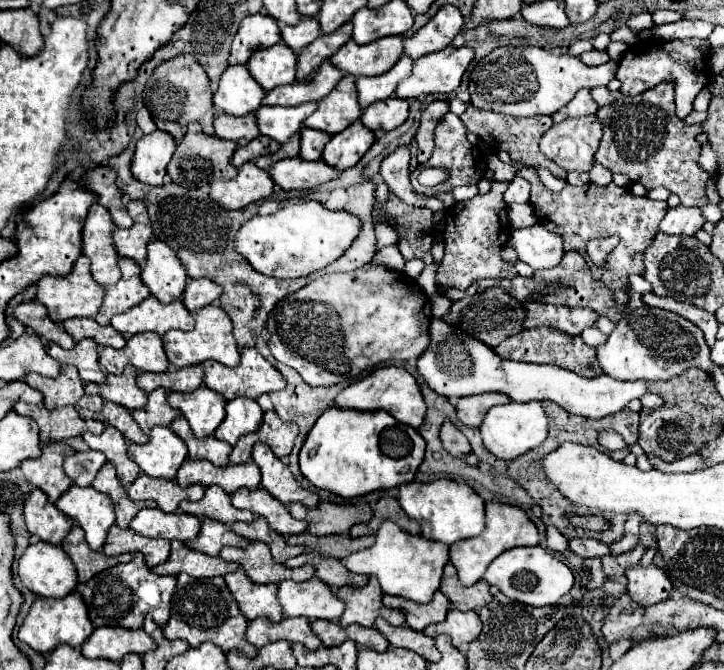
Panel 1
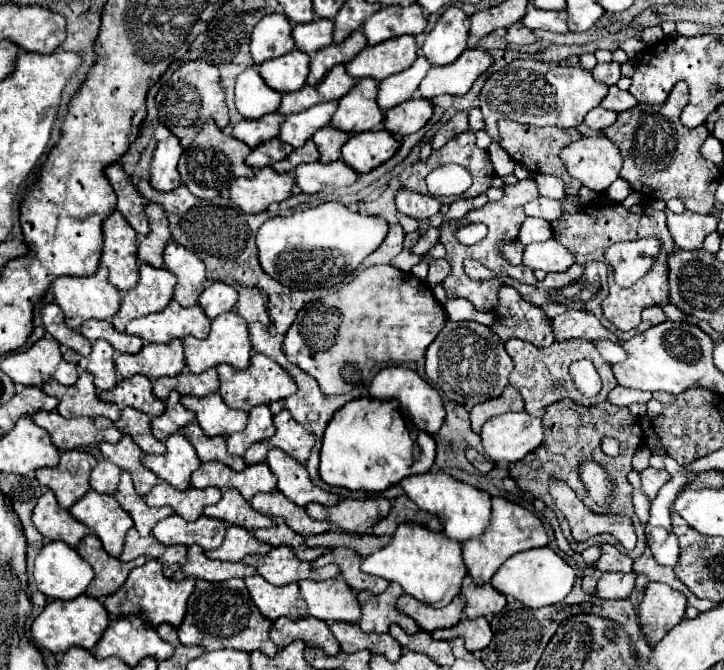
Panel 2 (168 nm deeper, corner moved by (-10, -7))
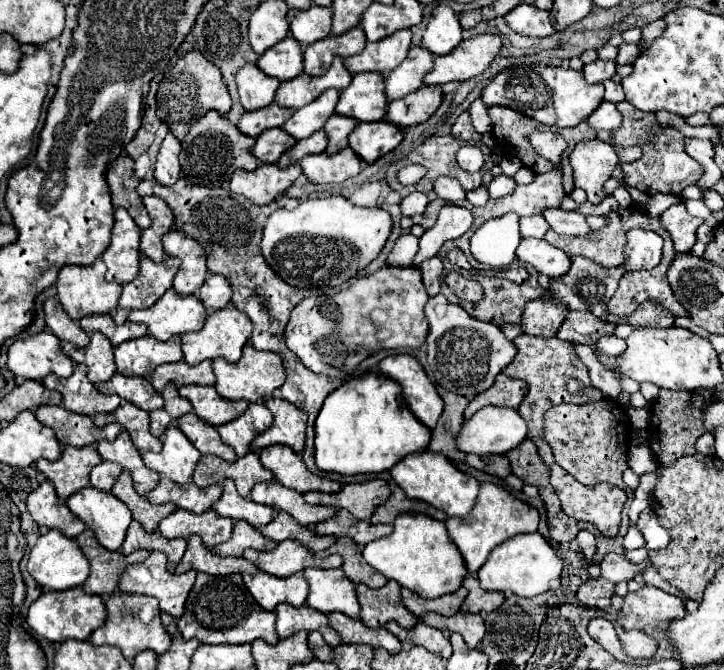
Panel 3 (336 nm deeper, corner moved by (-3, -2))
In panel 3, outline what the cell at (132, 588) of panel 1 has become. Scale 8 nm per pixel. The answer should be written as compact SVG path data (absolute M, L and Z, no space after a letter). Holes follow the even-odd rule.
M151 552L145 562L131 564L131 566L125 568L125 572L121 574L121 580L119 580L117 588L119 588L121 594L145 594L145 596L157 598L161 612L171 614L177 620L183 614L185 600L189 596L189 590L191 590L191 586L195 582L197 572L189 570L189 572L183 572L183 574L171 574L171 572L167 572L165 562L167 562L167 556L163 552Z

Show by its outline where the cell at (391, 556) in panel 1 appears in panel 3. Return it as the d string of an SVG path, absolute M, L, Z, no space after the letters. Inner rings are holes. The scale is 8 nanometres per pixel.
M401 514L395 518L393 532L387 538L369 542L363 556L367 564L379 570L383 576L397 580L403 588L409 588L423 598L439 598L455 592L467 574L463 558L447 534L445 522L423 514Z

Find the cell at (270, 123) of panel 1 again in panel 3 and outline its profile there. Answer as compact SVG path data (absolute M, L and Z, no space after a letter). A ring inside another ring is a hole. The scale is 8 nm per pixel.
M327 90L325 94L321 94L311 104L295 110L293 116L281 128L287 134L291 134L295 140L311 136L313 132L321 130L323 124L325 124L325 120L335 112L337 98L339 98L337 90Z

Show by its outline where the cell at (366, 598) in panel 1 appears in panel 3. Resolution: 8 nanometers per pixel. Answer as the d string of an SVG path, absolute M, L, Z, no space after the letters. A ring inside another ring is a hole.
M389 580L383 588L373 590L365 584L357 586L357 598L361 604L361 622L369 628L381 628L389 620L399 622L403 628L413 628L417 618L401 604L399 600L401 586L395 580Z

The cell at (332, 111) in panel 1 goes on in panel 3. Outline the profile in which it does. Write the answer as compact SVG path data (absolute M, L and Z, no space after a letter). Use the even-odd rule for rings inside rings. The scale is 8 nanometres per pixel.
M355 74L347 90L341 90L335 114L355 118L357 122L377 122L385 118L387 98L383 98L383 74Z

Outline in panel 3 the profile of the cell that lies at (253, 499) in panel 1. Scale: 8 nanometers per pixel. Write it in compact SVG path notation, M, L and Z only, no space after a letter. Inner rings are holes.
M279 482L255 484L251 490L251 500L257 504L267 504L283 510L303 526L319 524L335 514L335 510L329 506L309 506L301 494L283 488Z

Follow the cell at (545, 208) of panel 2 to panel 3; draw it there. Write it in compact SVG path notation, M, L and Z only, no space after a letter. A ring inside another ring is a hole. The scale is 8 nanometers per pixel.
M545 208L543 216L547 218L549 226L557 234L571 234L571 236L587 236L589 226L585 216L579 212L565 212L561 208Z

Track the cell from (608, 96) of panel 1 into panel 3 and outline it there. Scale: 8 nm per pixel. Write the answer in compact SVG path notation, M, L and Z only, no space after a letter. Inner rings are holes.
M605 80L603 86L605 86L605 100L607 100L607 102L617 104L617 102L623 102L623 100L625 100L621 84L615 84L615 82L611 82L611 80Z

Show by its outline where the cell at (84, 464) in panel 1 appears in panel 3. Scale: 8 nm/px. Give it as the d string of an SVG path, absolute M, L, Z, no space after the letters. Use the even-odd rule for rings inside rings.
M103 460L91 470L91 486L97 488L97 490L103 490L103 492L109 492L119 474L121 474L119 464Z

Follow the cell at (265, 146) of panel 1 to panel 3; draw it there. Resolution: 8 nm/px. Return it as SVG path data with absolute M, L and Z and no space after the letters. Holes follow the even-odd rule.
M271 128L255 140L255 146L251 148L251 154L263 164L275 164L279 160L279 156L285 150L289 150L293 144L295 144L295 138L289 136L285 130Z

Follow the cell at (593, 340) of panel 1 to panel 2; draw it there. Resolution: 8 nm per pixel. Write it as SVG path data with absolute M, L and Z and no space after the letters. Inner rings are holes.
M604 339L604 341L598 341L598 343L596 343L596 349L598 349L600 355L604 357L604 361L610 363L610 365L620 363L620 361L626 359L626 351L622 349L620 343L612 343L612 341Z

